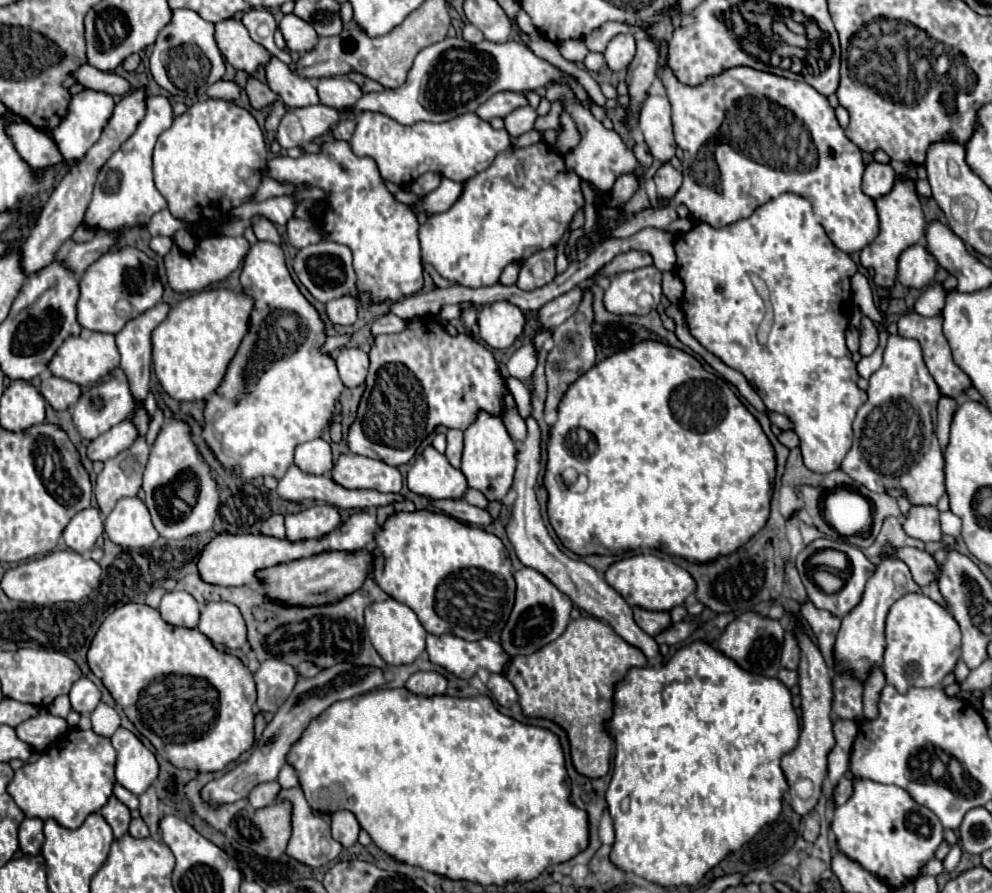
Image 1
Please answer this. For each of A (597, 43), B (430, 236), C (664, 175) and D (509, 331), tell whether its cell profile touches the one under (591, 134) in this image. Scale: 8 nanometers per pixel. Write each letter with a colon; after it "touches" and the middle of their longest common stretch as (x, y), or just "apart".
A: apart
B: touches (570, 170)
C: apart
D: apart

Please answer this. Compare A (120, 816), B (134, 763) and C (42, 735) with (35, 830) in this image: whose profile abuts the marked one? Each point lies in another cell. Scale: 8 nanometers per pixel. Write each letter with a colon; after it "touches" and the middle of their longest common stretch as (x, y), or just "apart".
A: apart
B: apart
C: apart

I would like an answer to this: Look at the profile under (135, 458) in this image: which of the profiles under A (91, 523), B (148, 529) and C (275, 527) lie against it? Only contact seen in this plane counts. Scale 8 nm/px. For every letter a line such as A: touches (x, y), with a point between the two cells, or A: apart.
A: touches (99, 510)
B: touches (119, 500)
C: apart

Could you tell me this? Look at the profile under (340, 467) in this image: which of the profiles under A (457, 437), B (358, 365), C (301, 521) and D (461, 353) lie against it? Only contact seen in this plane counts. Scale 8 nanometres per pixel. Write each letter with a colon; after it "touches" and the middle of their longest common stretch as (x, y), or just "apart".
A: apart
B: apart
C: apart
D: touches (374, 458)

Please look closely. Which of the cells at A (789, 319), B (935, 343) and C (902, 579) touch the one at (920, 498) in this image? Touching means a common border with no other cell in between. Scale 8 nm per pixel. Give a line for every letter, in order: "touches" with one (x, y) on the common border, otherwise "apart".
A: touches (852, 430)
B: touches (923, 360)
C: apart

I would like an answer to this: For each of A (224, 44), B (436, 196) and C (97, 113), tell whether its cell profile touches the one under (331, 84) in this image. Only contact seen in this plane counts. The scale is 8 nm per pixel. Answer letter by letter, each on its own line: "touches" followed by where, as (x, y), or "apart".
A: apart
B: apart
C: apart

